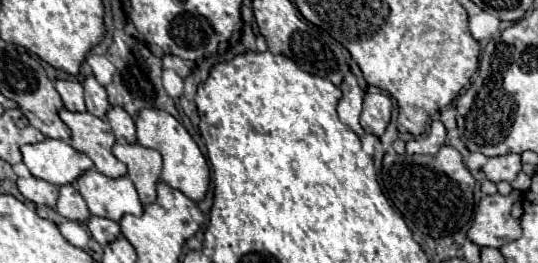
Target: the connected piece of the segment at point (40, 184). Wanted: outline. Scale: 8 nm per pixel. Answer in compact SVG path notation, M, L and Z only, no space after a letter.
M29 177L29 179L17 179L19 191L23 193L23 197L35 205L45 205L55 209L57 199L59 199L59 187L51 185L47 181Z

